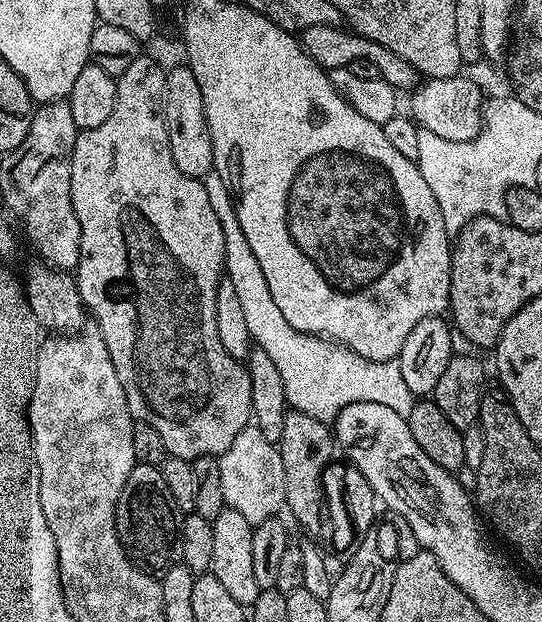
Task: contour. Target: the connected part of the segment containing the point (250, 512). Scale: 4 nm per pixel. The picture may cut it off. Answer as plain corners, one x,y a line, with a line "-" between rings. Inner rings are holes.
254,424
237,432
237,440
229,444
225,453
218,455
221,468
221,492
226,509
241,512
254,528
265,520
276,517
285,506
285,464
281,464
278,445
265,436

